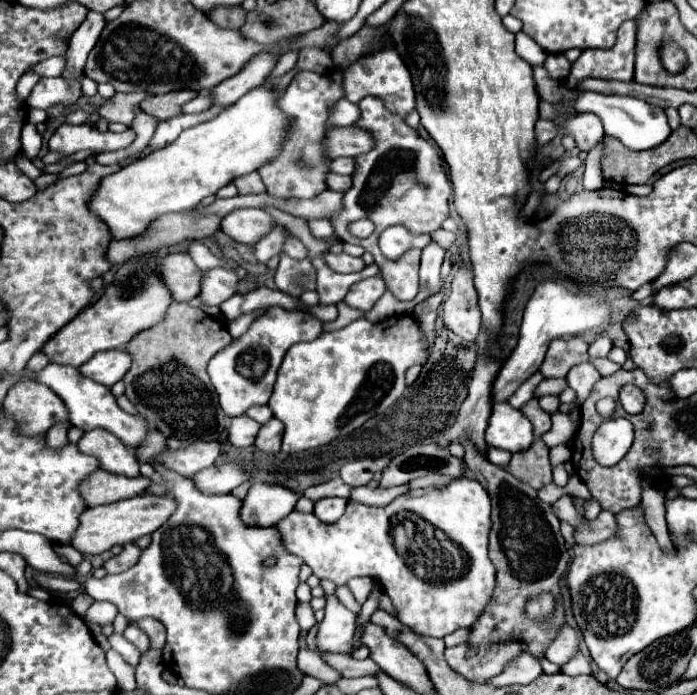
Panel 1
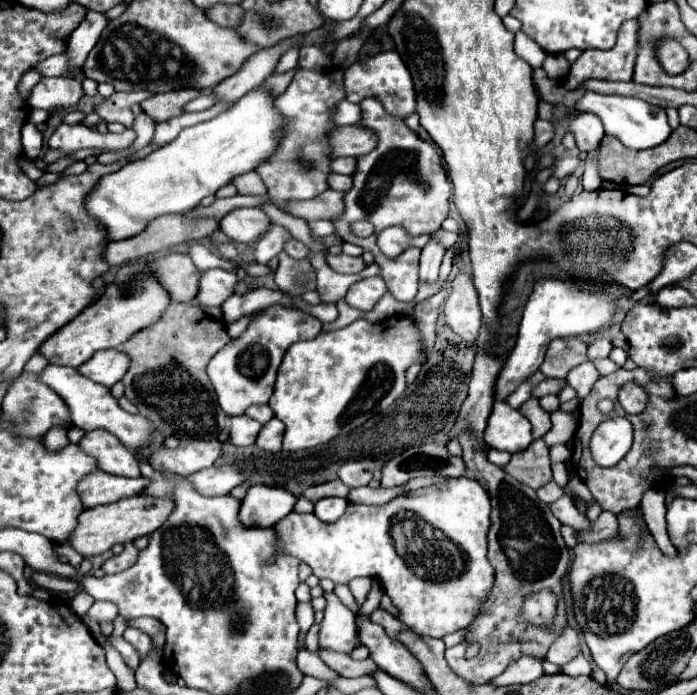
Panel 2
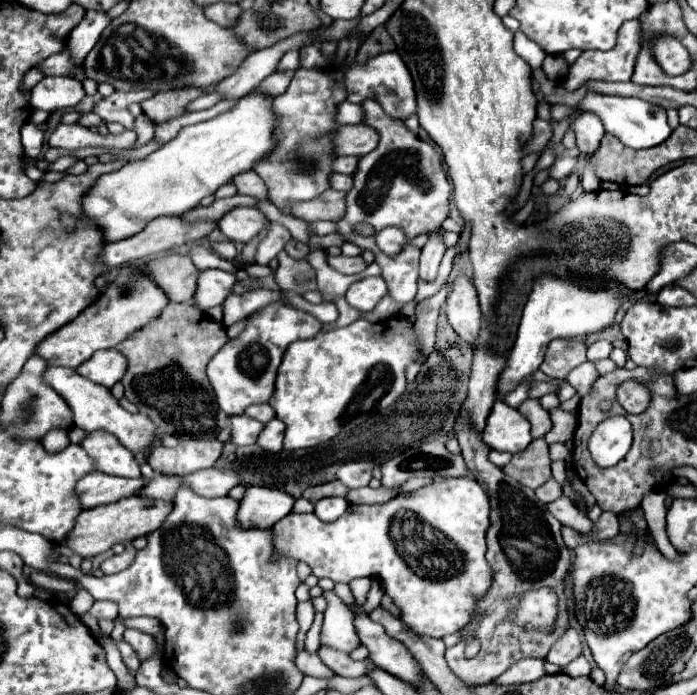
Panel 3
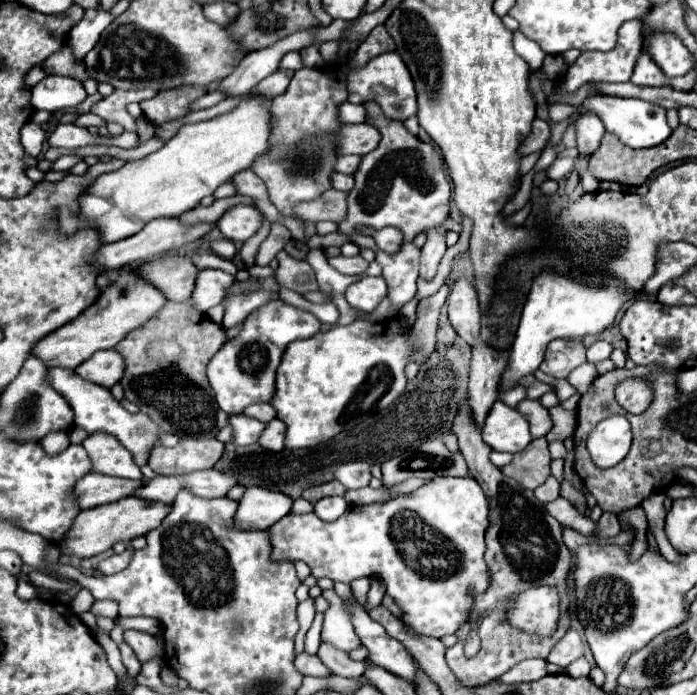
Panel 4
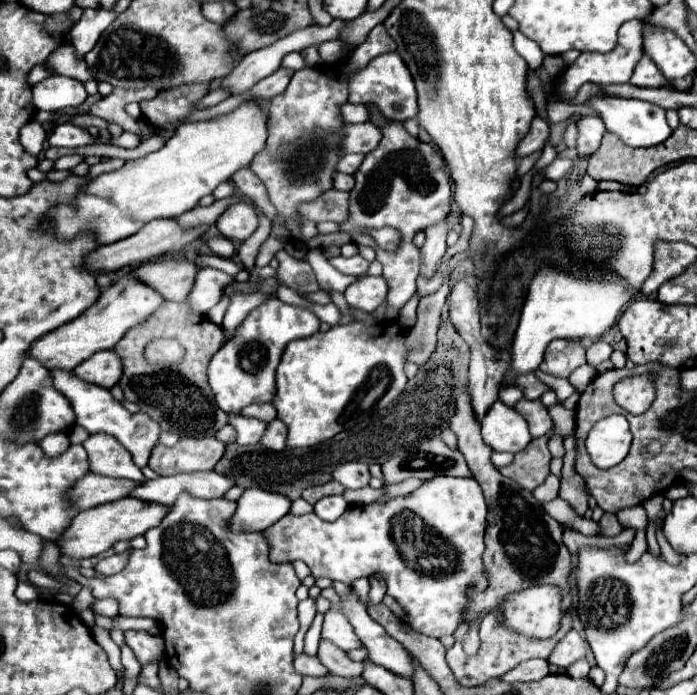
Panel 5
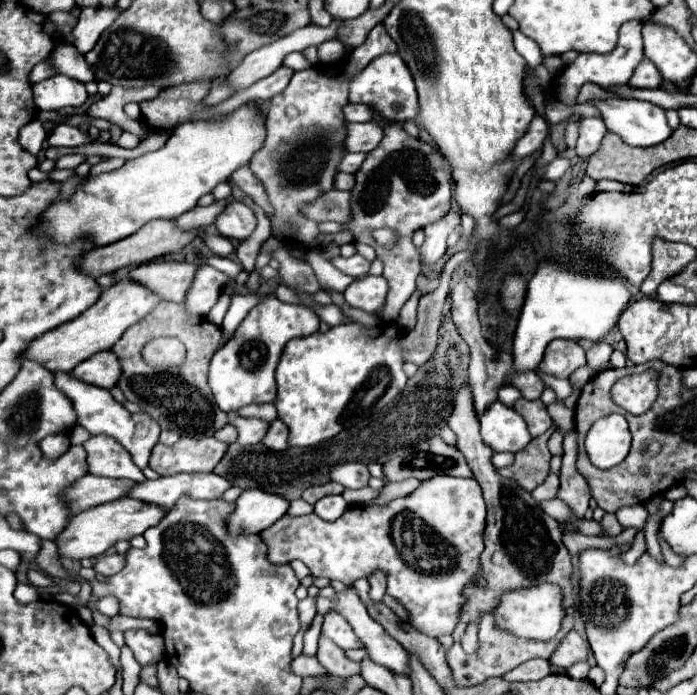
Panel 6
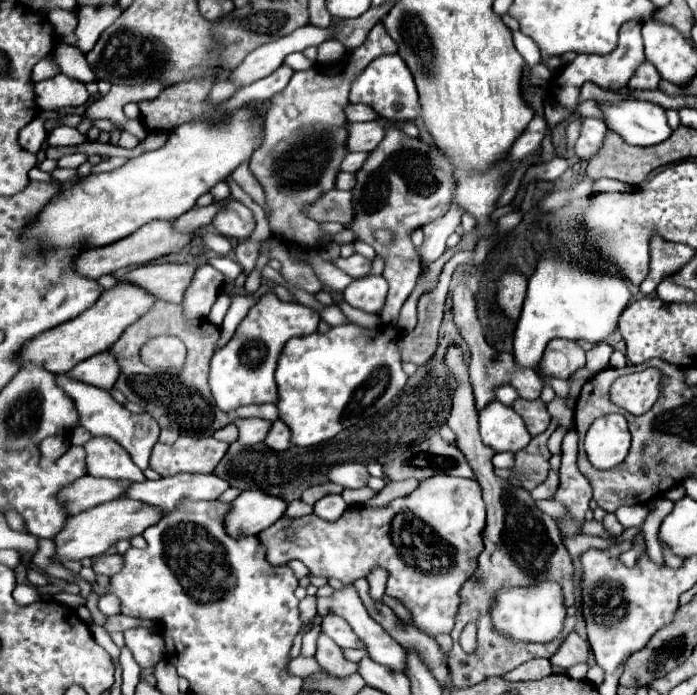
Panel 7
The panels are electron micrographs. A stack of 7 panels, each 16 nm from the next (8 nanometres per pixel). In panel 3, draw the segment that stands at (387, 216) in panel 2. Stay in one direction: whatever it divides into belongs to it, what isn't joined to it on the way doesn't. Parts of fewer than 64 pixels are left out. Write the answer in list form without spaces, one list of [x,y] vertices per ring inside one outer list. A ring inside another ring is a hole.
[[[362,102],[362,106],[366,110],[364,124],[378,130],[380,142],[372,152],[360,158],[358,170],[354,172],[354,188],[346,196],[346,216],[344,220],[336,222],[336,226],[348,242],[360,248],[368,248],[376,254],[374,236],[360,236],[354,230],[356,224],[364,222],[374,226],[374,230],[396,226],[404,230],[408,240],[418,234],[426,234],[448,218],[452,184],[448,180],[446,162],[436,146],[422,142],[404,126],[404,122],[386,116],[380,104]]]

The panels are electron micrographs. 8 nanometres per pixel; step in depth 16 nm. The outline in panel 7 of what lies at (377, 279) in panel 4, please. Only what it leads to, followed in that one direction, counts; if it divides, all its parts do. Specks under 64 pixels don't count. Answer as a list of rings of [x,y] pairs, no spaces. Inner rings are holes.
[[[382,276],[358,278],[344,290],[344,300],[352,308],[378,314],[386,302],[386,280]]]

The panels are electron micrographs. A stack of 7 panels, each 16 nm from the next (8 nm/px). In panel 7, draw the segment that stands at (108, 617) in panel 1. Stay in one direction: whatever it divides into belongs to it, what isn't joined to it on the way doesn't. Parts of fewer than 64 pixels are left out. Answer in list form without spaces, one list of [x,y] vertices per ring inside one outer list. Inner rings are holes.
[[[106,594],[106,596],[102,596],[102,598],[100,598],[98,608],[100,608],[100,612],[102,612],[102,614],[112,616],[112,614],[120,612],[120,600],[116,600],[112,594]]]

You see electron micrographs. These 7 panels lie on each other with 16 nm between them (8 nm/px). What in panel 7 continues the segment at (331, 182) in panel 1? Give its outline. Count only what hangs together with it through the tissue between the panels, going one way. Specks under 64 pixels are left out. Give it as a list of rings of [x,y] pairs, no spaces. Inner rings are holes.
[[[340,172],[336,178],[336,188],[340,190],[352,190],[356,184],[356,174],[352,172]]]

